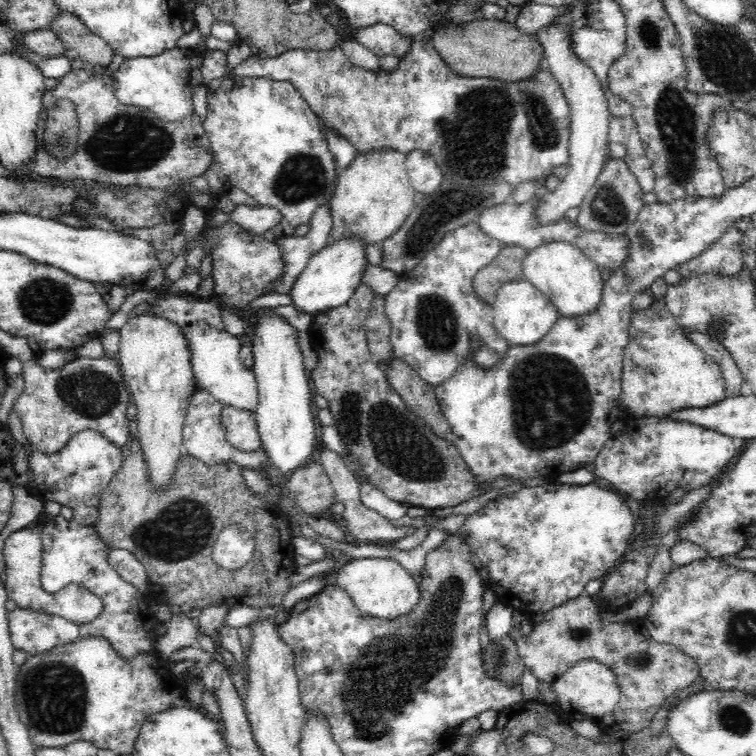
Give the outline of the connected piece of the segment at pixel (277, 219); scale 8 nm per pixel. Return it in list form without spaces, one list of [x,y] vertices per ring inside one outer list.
[[[237,205],[231,213],[233,222],[239,224],[244,232],[254,236],[264,234],[278,223],[282,222],[282,213],[269,207],[248,207]]]

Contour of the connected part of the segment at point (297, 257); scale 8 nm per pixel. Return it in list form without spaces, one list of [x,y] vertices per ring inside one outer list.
[[[330,202],[322,204],[314,212],[309,223],[309,231],[304,236],[277,237],[277,244],[284,248],[284,259],[286,260],[286,274],[280,285],[275,285],[273,292],[278,294],[289,294],[294,282],[306,268],[311,256],[319,249],[328,244],[330,229],[332,228],[333,214]]]

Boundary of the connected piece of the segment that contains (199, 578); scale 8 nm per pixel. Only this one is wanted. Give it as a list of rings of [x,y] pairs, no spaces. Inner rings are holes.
[[[130,440],[124,455],[125,462],[122,468],[100,497],[98,520],[92,525],[104,537],[105,543],[110,548],[124,548],[140,559],[147,572],[149,587],[164,586],[159,589],[150,589],[151,598],[156,598],[159,590],[159,596],[162,596],[164,602],[176,600],[176,596],[180,600],[186,600],[184,604],[188,604],[188,608],[182,608],[181,612],[188,614],[188,617],[192,617],[194,620],[198,618],[204,608],[212,605],[228,605],[228,602],[230,602],[230,606],[240,605],[240,600],[246,596],[250,596],[250,604],[245,605],[253,608],[280,604],[280,600],[288,594],[288,576],[297,567],[295,555],[290,552],[290,546],[288,546],[288,538],[286,538],[286,542],[280,540],[282,532],[286,532],[291,520],[288,516],[284,518],[284,513],[280,514],[281,509],[275,505],[269,505],[270,512],[268,512],[268,505],[264,506],[264,501],[255,497],[245,483],[240,465],[224,463],[210,466],[184,452],[179,457],[177,472],[175,476],[172,476],[166,490],[156,490],[148,480],[141,441]],[[276,518],[278,518],[278,526],[284,524],[284,530],[272,528],[272,520],[276,520]],[[228,526],[247,532],[255,543],[255,552],[251,553],[250,561],[240,569],[226,569],[222,565],[216,564],[212,557],[218,536]],[[260,594],[266,598],[266,604],[258,604]]]

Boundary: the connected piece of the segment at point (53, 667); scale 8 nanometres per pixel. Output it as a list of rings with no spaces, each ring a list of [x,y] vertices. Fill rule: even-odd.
[[[90,636],[86,638],[78,638],[74,642],[63,643],[55,645],[54,648],[46,650],[42,653],[35,654],[35,656],[28,657],[26,662],[18,667],[18,676],[16,679],[15,698],[19,710],[19,717],[21,721],[27,726],[30,738],[34,746],[42,748],[62,748],[63,745],[70,744],[71,741],[86,740],[90,741],[96,748],[113,750],[117,755],[132,754],[134,752],[134,744],[138,734],[141,730],[141,724],[146,720],[147,716],[156,714],[157,712],[164,712],[168,708],[188,707],[200,711],[200,713],[207,716],[207,710],[197,709],[191,704],[188,698],[181,692],[181,685],[173,673],[168,668],[168,660],[159,657],[153,651],[136,654],[132,658],[122,658],[117,650],[114,650],[110,644],[109,638],[102,636]]]

